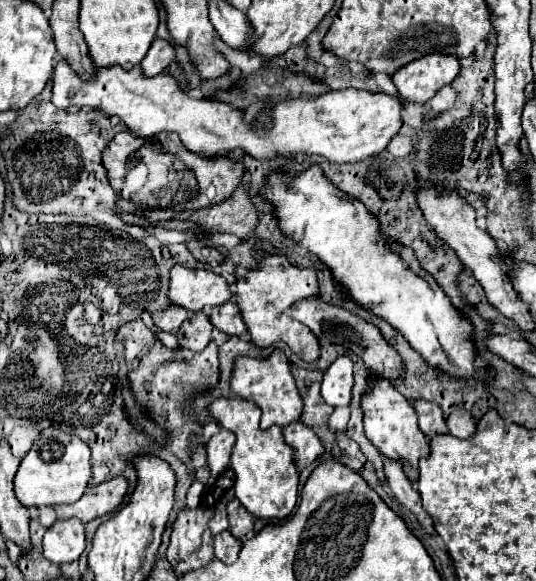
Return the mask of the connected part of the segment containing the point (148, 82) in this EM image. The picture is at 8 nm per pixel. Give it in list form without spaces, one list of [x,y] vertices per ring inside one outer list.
[[[58,60],[54,68],[52,102],[62,110],[68,106],[92,106],[108,116],[118,114],[122,122],[142,138],[150,138],[158,132],[174,132],[180,136],[182,144],[190,148],[190,152],[206,158],[228,156],[234,148],[242,148],[258,160],[266,160],[276,154],[320,154],[334,164],[358,162],[384,152],[404,124],[402,110],[406,106],[406,100],[398,96],[348,88],[340,92],[326,92],[316,100],[296,98],[280,102],[270,110],[272,126],[258,126],[252,130],[252,122],[246,122],[242,112],[216,100],[188,98],[166,72],[146,78],[140,66],[134,66],[132,70],[124,70],[120,66],[96,68],[96,78],[90,82],[78,78],[66,60]]]

